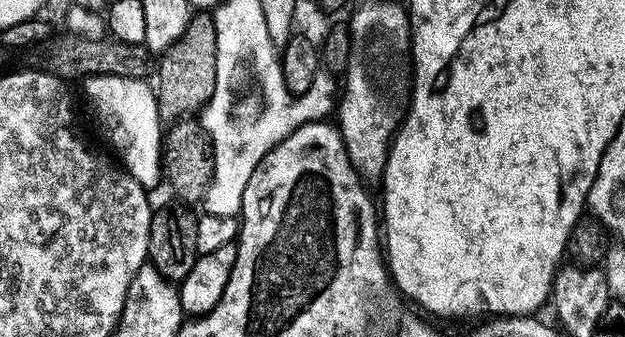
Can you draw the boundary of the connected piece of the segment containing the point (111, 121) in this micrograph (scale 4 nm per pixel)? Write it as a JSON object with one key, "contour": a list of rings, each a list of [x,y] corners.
{"contour":[[[92,73],[89,75],[92,76],[84,83],[84,95],[88,98],[93,113],[96,114],[96,123],[100,126],[101,133],[112,142],[112,147],[116,150],[115,158],[119,166],[123,167],[129,175],[134,177],[134,181],[138,181],[145,189],[152,189],[152,186],[158,181],[161,182],[162,179],[162,152],[166,146],[162,138],[162,120],[158,113],[153,84],[135,79],[135,74],[132,73],[123,75]]]}

